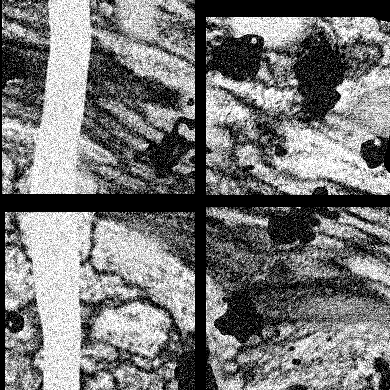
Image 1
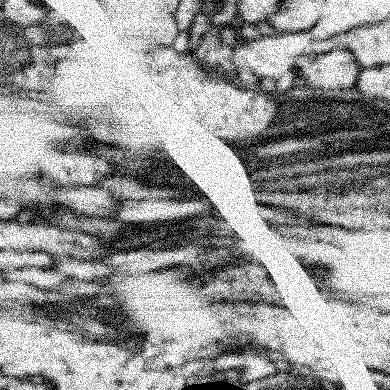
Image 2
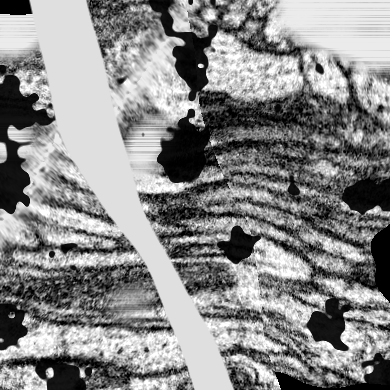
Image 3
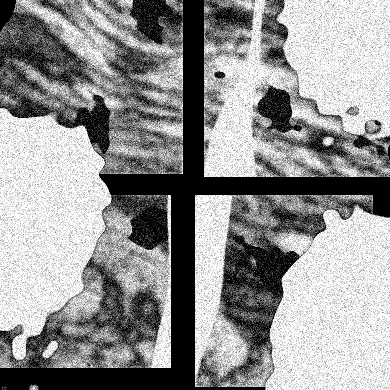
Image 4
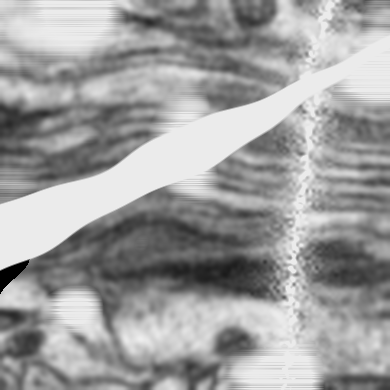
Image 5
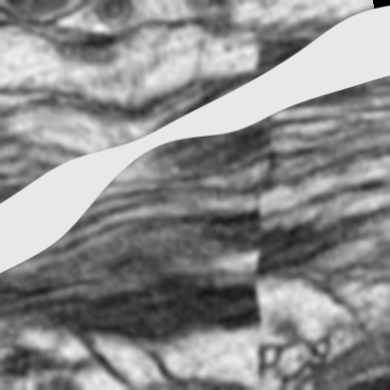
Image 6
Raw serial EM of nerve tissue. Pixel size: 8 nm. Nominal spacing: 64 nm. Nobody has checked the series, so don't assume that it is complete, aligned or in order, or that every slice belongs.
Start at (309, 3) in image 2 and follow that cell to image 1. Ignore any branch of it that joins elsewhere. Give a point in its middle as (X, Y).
(92, 357)

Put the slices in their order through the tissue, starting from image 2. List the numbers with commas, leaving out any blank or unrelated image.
2, 6, 3, 5, 4, 1

